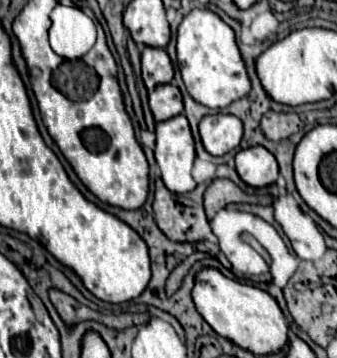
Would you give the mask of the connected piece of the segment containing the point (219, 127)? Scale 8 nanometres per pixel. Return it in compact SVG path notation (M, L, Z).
M213 113L203 117L199 123L199 133L205 149L211 155L225 155L239 147L243 137L243 123L229 113Z

